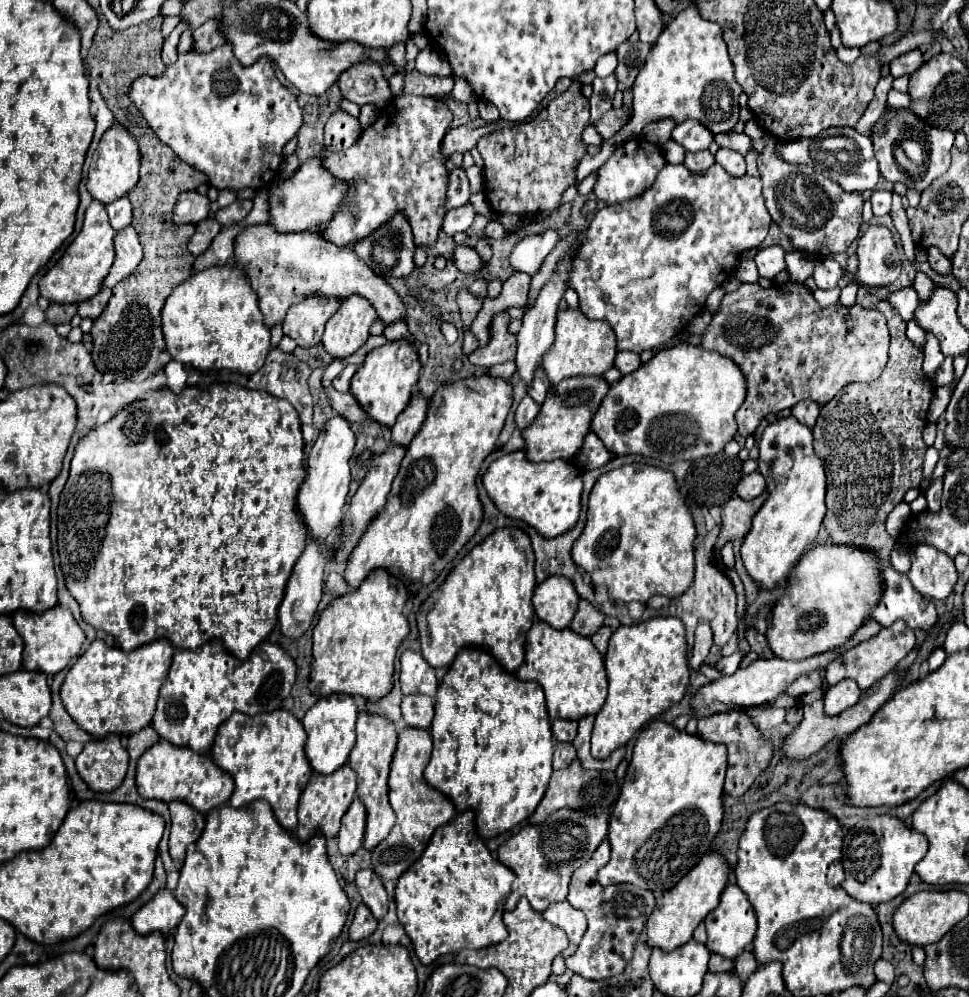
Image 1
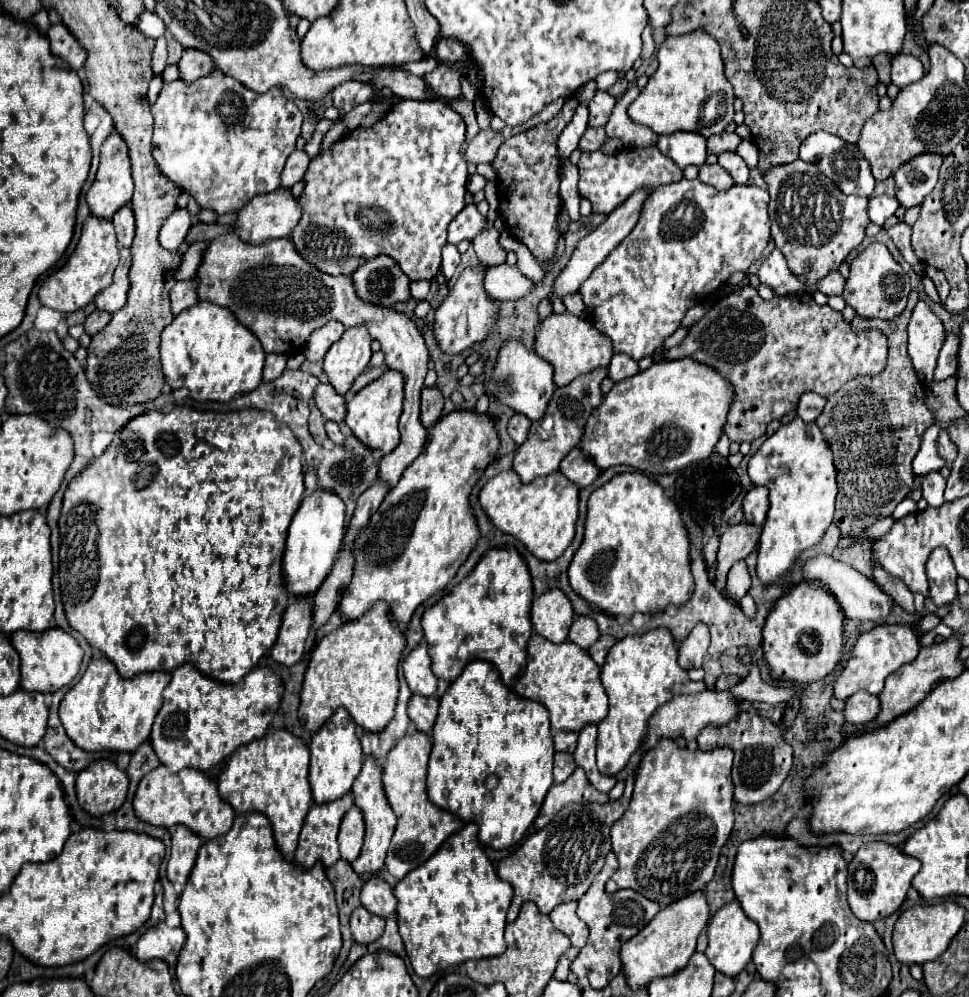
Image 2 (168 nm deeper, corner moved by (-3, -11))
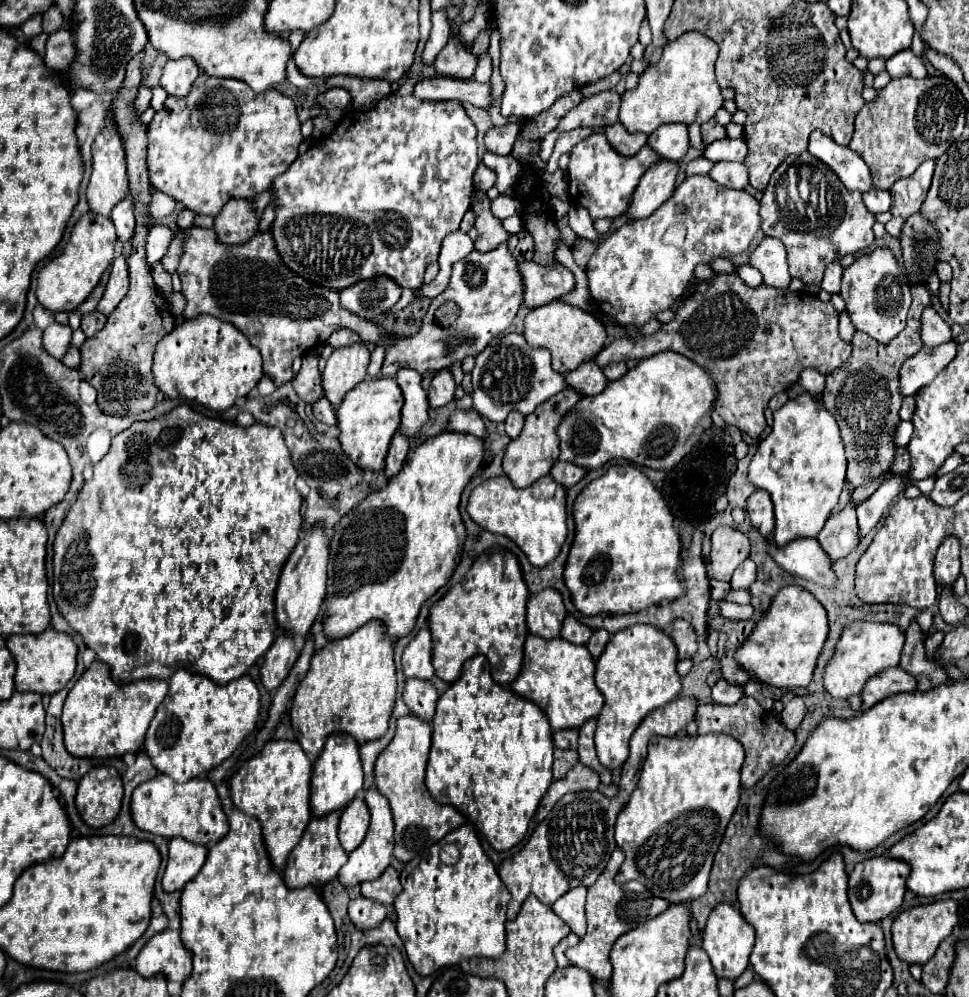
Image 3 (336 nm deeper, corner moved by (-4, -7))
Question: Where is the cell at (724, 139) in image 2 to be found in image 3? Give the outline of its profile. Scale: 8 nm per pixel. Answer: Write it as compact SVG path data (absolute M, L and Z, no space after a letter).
M712 119L712 123L702 123L702 141L704 145L710 145L712 141L724 139L726 137L726 129L722 125L718 125L716 119Z

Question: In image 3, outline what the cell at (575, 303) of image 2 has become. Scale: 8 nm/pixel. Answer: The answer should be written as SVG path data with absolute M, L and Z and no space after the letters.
M534 261L522 263L520 273L524 277L524 305L528 309L540 307L574 289L574 275L560 261L538 265Z

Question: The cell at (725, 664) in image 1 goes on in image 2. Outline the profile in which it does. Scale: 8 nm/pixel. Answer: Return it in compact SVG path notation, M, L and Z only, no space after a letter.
M653 629L643 635L627 635L617 641L601 667L601 681L609 695L609 715L599 723L597 767L603 775L621 771L629 757L641 747L649 729L651 715L677 695L695 695L707 691L705 681L691 681L677 663L677 643L665 629Z

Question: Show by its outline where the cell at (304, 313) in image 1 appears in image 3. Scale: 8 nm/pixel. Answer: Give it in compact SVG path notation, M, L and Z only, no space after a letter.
M340 329L336 333L330 335L328 343L336 349L336 347L346 347L346 345L354 345L354 343L364 343L354 331L348 331L348 329Z

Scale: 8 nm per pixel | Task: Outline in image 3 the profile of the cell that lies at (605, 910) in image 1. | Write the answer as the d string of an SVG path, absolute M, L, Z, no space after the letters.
M616 849L612 853L612 859L608 861L606 869L602 871L602 875L596 879L596 883L592 887L588 887L588 901L586 901L586 917L588 917L588 931L586 935L580 939L580 943L576 947L568 947L566 957L572 965L584 967L592 973L594 979L600 981L610 981L610 973L612 973L612 965L610 965L610 949L614 945L614 941L624 935L630 929L636 929L638 925L646 923L648 919L660 915L664 909L668 909L668 901L654 897L642 883L636 881L628 881L624 885L618 885L614 881L620 865L624 861L624 851Z

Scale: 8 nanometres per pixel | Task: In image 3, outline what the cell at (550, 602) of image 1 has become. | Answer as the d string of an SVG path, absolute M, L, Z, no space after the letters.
M544 589L528 599L526 625L532 635L540 635L544 639L558 637L564 617L566 609L556 589Z

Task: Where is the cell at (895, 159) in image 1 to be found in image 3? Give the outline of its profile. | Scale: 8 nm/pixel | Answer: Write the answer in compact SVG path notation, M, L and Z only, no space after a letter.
M924 161L912 177L900 179L892 185L890 193L892 193L894 203L892 203L890 213L894 217L906 219L920 211L920 207L928 195L928 189L930 189L932 173L934 173L934 161Z

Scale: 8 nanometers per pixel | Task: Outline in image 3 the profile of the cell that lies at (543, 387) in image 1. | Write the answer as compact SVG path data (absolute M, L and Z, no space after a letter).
M508 333L496 343L488 345L478 357L472 371L474 409L490 421L504 421L514 409L530 415L540 403L560 393L566 385L560 373L550 367L550 353L546 349L532 349L524 335Z

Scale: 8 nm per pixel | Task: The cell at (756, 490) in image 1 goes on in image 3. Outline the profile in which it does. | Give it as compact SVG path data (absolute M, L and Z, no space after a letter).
M758 489L758 491L754 491L750 495L746 513L752 519L752 525L764 537L768 537L774 531L774 507L772 507L772 499L770 499L770 495L766 491Z

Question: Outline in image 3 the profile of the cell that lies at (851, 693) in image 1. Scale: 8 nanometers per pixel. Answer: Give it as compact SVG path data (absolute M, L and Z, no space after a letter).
M890 667L888 671L874 675L872 679L868 679L864 691L862 691L862 711L870 709L872 705L876 705L878 701L896 695L896 693L906 693L906 691L916 691L918 681L908 675L902 667Z

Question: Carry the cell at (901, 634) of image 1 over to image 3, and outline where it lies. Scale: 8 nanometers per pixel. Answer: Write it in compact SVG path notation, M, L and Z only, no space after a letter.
M852 621L840 635L832 659L824 667L824 687L826 691L836 699L848 699L854 693L860 693L864 689L864 683L888 669L896 667L900 663L904 647L904 633L890 623L872 623L872 621Z

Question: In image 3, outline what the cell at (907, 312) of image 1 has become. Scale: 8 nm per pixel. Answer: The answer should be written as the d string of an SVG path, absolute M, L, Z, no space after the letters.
M926 307L926 311L922 313L922 341L926 347L936 347L952 341L950 325L942 321L934 307Z

